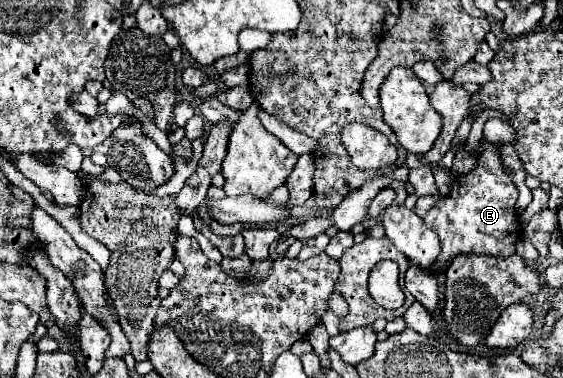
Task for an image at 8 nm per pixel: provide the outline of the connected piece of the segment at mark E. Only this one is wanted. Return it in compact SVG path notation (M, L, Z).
M490 142L482 144L486 150L478 154L476 168L470 174L454 178L450 194L432 206L424 216L426 226L430 226L440 238L440 256L444 256L444 260L452 260L460 252L490 252L492 256L510 256L514 254L514 244L522 236L518 212L514 208L518 190L512 184L512 178L502 170L496 146Z

